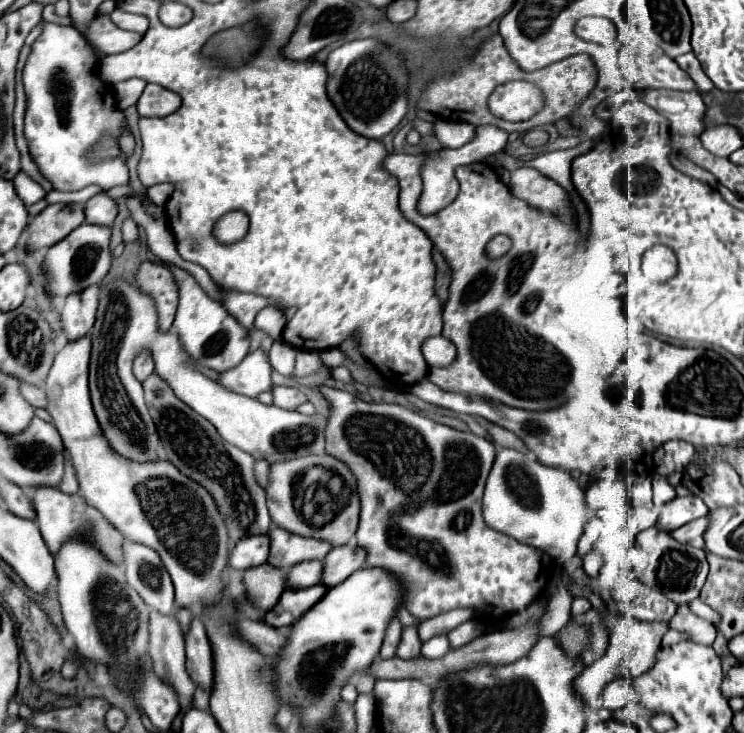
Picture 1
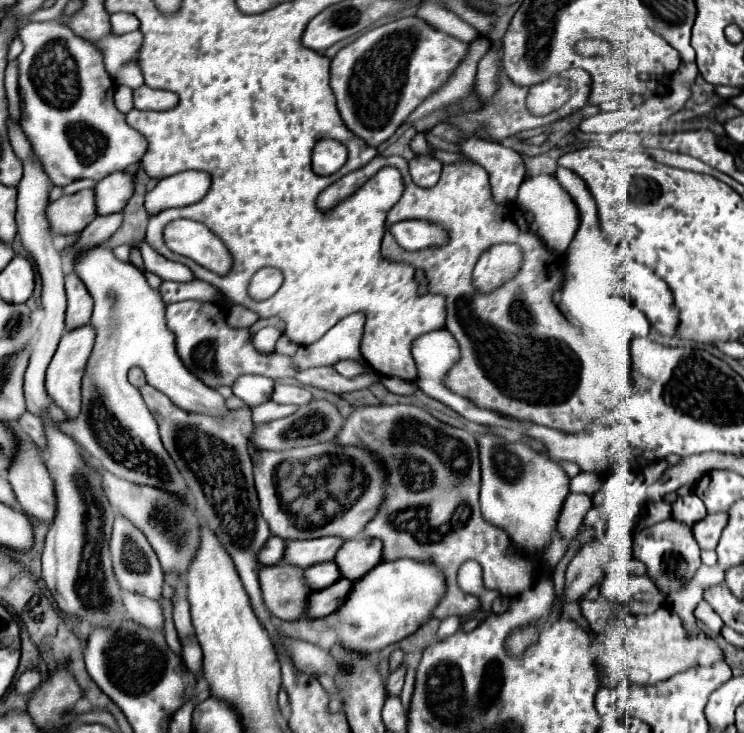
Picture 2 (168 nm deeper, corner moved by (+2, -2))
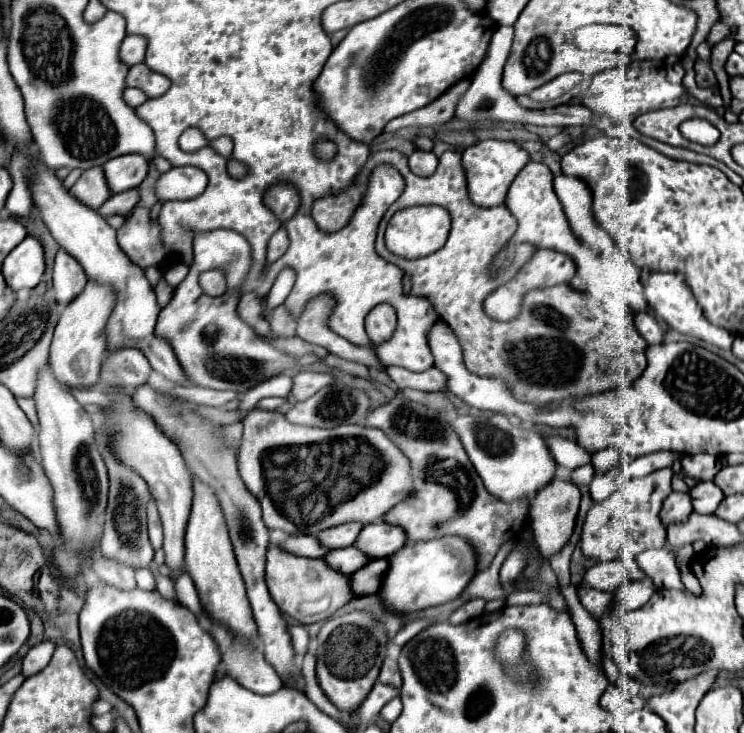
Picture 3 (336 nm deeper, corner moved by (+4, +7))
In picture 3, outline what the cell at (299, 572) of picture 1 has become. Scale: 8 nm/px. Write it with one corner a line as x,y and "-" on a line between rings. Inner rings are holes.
344,547
344,549
334,549
330,555
322,557
324,561
330,561
336,571
346,571
346,575
358,571
364,563
368,563
368,557
360,553
356,547

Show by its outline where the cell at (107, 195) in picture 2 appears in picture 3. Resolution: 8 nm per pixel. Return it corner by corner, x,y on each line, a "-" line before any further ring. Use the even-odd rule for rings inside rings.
120,155
104,165
106,183
112,195
136,189
144,181
146,173
148,173
148,159
142,155

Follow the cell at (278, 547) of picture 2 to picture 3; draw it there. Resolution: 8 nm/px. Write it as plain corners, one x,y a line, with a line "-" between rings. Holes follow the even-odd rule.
294,535
288,537
284,543
280,543
284,551
292,551
292,555
304,555
304,557
324,557
328,549
324,549
314,535

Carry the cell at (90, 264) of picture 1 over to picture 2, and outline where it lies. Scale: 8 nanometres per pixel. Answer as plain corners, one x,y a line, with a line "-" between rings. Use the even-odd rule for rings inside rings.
112,214
112,216
96,216
88,228
80,232
80,240
76,244
76,252
82,252
86,248
98,246
106,242
122,224
122,214

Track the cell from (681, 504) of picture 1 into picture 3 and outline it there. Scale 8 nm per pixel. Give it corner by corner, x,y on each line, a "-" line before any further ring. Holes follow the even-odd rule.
702,481
698,483
696,487
688,489
690,491
690,499
694,503
694,511
698,511
700,515
706,515
706,513
714,513
718,503
722,501
722,491
712,483
712,481

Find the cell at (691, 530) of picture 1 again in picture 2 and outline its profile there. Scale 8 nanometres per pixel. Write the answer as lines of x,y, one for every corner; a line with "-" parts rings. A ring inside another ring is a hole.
718,512
718,514
708,514
704,520
700,520
698,524
692,526
692,532
696,536
696,542
700,544
700,548
704,550
714,550
722,530
728,524
728,514
726,512

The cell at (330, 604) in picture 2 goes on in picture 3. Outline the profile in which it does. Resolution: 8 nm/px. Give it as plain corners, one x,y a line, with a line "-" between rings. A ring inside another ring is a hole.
372,559
366,563
366,567
358,573
350,575
350,591
354,591
356,597
362,595
374,595
380,589
380,579
388,567
388,559

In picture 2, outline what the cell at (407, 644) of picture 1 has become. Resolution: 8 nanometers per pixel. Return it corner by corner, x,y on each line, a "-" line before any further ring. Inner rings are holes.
402,664
396,672
392,672
386,680
386,694
388,696
400,696
402,684
404,684
404,674
406,674
406,664

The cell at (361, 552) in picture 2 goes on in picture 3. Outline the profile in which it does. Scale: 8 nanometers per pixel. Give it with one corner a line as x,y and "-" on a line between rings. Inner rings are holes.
378,521
362,527
354,547
358,547
364,555
370,555
370,559
382,559
394,555
404,543
406,535
400,527

